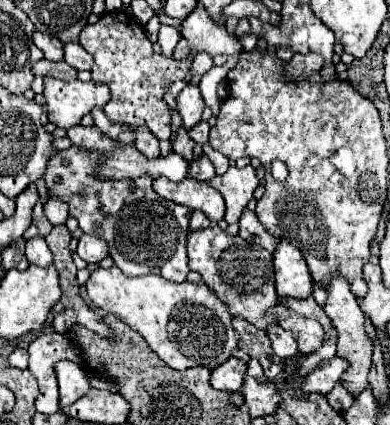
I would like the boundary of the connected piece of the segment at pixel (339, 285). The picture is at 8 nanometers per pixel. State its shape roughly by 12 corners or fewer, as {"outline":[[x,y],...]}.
{"outline":[[346,278],[330,282],[324,312],[338,332],[340,380],[354,398],[368,386],[372,340]]}

